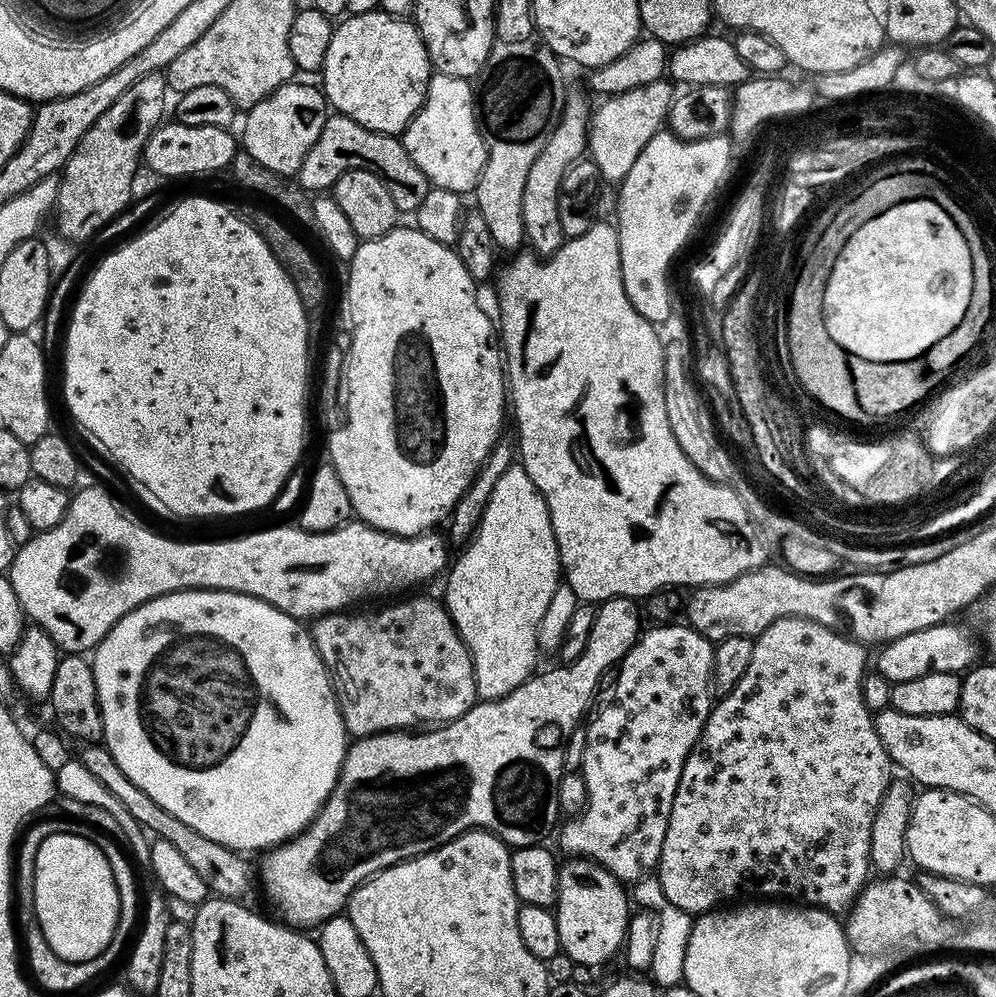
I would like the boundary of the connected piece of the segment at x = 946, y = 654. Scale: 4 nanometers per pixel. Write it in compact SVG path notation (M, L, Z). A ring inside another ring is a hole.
M956 622L935 624L926 630L902 634L902 638L888 641L877 651L880 653L876 656L875 671L881 672L893 685L898 682L910 682L910 678L922 678L922 674L931 672L960 674L973 667L977 659L975 658L976 644L978 648L977 637L975 635L972 637L966 629L959 628L958 625L952 623Z

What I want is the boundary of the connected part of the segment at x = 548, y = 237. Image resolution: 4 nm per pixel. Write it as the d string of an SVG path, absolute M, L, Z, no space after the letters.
M565 103L560 123L550 134L542 154L534 158L534 166L530 166L530 174L526 178L526 190L522 193L524 239L527 247L541 258L553 256L564 244L566 237L560 221L564 175L568 173L572 164L585 155L589 144L590 108L584 104Z

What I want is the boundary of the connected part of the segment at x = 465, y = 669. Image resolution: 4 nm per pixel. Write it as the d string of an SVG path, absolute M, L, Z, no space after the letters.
M412 596L373 612L341 610L315 617L310 624L313 646L332 679L336 701L349 737L373 736L379 732L412 730L417 726L439 726L456 720L477 703L474 662L466 642L458 634L448 609L439 599Z

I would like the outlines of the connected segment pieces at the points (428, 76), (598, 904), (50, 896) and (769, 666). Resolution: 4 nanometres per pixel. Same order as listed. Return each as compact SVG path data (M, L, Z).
M379 10L357 16L348 14L333 27L322 69L322 91L324 99L339 115L358 122L358 126L366 130L399 137L414 114L418 114L433 75L432 59L428 56L422 34L411 19L391 16Z
M568 858L560 864L556 921L561 953L576 964L604 964L623 949L628 934L628 902L625 885L601 864L583 858Z
M78 832L50 834L42 846L38 846L38 854L34 858L34 886L30 893L32 904L36 907L35 923L42 930L46 942L50 942L50 950L71 964L101 956L116 933L116 923L120 921L120 892L116 889L110 862L106 862L106 854L102 854L95 839L87 840Z
M787 616L774 622L755 637L746 674L742 674L734 690L723 693L715 701L700 740L694 750L690 750L686 766L682 766L682 778L678 778L678 790L674 794L674 806L670 806L670 822L666 826L658 865L662 893L670 903L691 914L711 912L741 898L791 898L833 914L843 913L852 907L853 900L870 876L870 830L894 773L876 733L873 713L864 705L864 652L865 645L849 638L843 631L797 616Z

